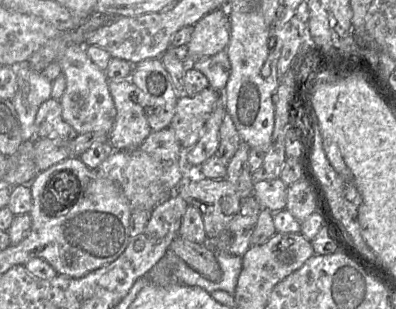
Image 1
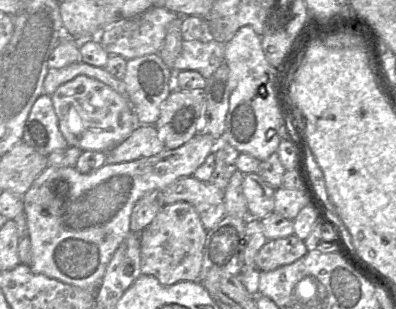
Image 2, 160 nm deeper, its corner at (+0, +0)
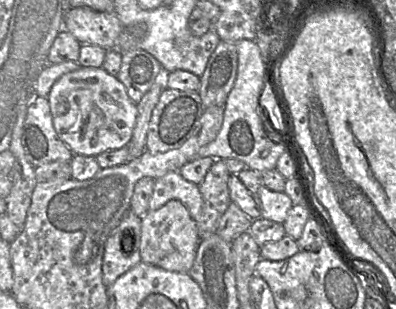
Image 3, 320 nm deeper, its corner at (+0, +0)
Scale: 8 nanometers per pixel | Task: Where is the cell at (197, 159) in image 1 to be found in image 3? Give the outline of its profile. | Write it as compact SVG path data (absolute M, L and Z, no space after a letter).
M220 39L207 62L205 71L200 77L198 90L203 110L211 106L225 107L228 94L233 88L237 75L236 43Z

